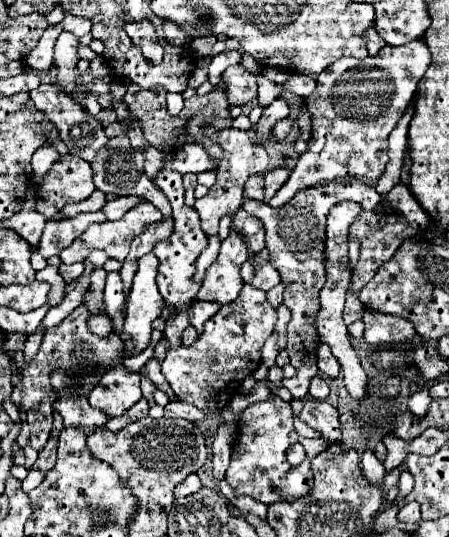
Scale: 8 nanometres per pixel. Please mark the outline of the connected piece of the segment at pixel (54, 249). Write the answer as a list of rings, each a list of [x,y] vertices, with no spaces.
[[[102,211],[78,213],[76,217],[66,217],[66,219],[50,219],[44,227],[42,237],[40,237],[38,253],[44,259],[48,259],[52,255],[58,255],[78,235],[82,235],[90,223],[102,223],[102,221],[106,221]]]

